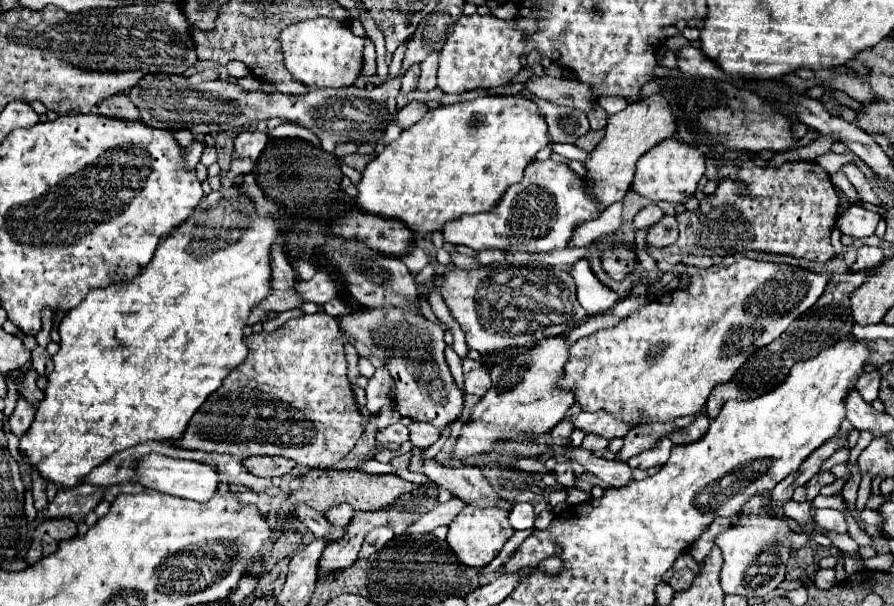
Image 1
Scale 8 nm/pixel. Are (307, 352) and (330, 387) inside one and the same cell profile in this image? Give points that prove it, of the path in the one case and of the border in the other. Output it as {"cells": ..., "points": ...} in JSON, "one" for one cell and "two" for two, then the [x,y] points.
{"cells":"one","points":[[319,382]]}

